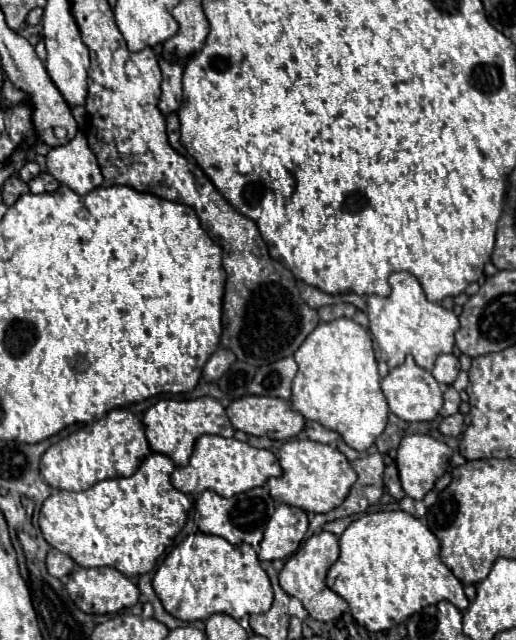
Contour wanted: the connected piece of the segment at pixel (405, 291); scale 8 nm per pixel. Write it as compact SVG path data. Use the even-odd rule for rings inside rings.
M394 272L390 276L390 282L392 282L392 294L386 296L386 298L380 298L380 296L366 296L366 314L368 314L368 328L372 332L372 336L376 338L378 342L378 348L380 348L380 354L382 358L386 360L386 364L390 368L394 366L400 366L404 362L404 358L408 354L414 356L416 364L424 370L432 370L434 366L434 360L438 354L444 354L444 352L452 352L452 346L454 346L454 332L458 330L458 316L452 312L452 310L446 310L442 304L438 302L430 302L426 300L424 292L422 292L422 286L418 282L418 278L410 272Z

